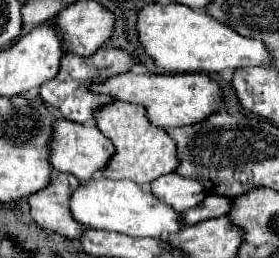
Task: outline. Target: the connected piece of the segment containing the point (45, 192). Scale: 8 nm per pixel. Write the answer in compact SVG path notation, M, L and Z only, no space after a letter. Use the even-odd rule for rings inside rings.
M54 173L48 187L28 195L32 219L44 229L60 233L68 239L76 239L82 227L76 221L72 221L72 215L68 213L68 193L72 193L76 185L78 179L70 173Z

